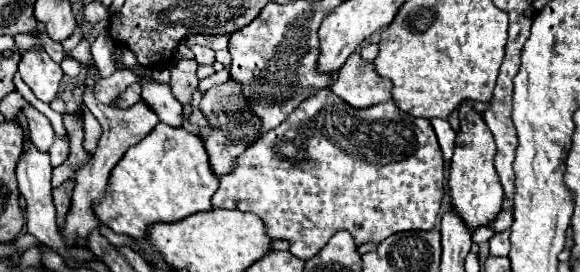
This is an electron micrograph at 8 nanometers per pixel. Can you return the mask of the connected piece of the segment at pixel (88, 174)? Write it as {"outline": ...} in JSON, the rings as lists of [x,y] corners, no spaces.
{"outline":[[[83,38],[79,46],[75,46],[71,52],[69,52],[71,58],[75,58],[77,62],[81,62],[85,66],[85,70],[91,70],[93,68],[93,76],[87,76],[85,80],[85,88],[83,88],[83,102],[85,106],[89,108],[89,112],[99,120],[101,128],[103,128],[103,136],[97,144],[97,150],[93,154],[93,158],[77,170],[77,176],[75,176],[75,188],[73,188],[73,202],[71,202],[71,210],[69,210],[69,216],[65,220],[65,230],[61,230],[61,234],[67,238],[67,240],[75,240],[75,242],[85,242],[89,232],[99,224],[97,216],[93,214],[93,204],[97,200],[101,200],[105,196],[105,184],[109,180],[109,174],[113,170],[113,166],[121,160],[121,156],[125,154],[127,148],[131,148],[133,144],[141,142],[159,122],[157,114],[147,106],[145,100],[139,100],[135,106],[127,108],[127,110],[119,110],[119,108],[111,108],[107,104],[101,104],[95,100],[93,96],[93,84],[97,80],[101,80],[101,74],[93,62],[93,54],[91,54],[91,44]]]}

